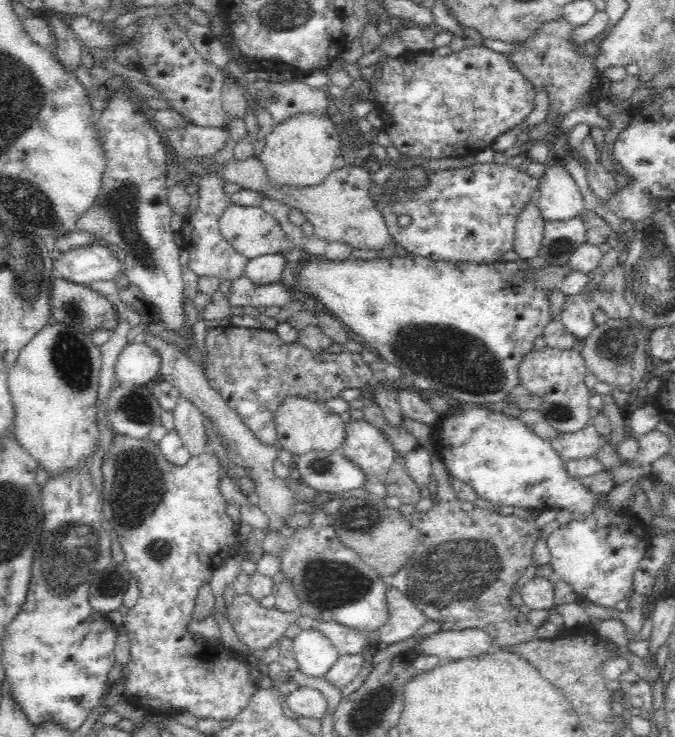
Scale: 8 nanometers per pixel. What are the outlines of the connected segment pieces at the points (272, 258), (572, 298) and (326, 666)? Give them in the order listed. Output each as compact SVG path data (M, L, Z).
M282 252L258 256L249 259L244 275L258 285L273 284L281 281L286 263Z
M578 293L565 297L566 302L562 313L557 319L566 327L566 330L578 339L586 339L597 325L593 317L593 311L588 306L588 300Z
M313 625L293 638L293 651L299 669L308 676L324 677L339 659L338 651L326 635Z

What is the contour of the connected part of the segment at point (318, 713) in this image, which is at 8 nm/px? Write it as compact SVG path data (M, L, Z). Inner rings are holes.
M300 686L286 698L289 710L298 717L321 719L326 714L327 700L319 690Z

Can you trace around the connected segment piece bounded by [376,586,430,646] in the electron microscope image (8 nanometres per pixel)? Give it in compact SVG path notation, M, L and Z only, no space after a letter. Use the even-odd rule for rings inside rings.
M388 586L386 602L390 618L377 630L377 645L390 645L412 636L430 620L404 593Z

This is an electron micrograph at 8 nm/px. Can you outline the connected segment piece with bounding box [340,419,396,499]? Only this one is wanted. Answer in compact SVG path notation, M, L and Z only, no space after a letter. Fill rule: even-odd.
M362 419L346 423L340 451L364 471L364 489L384 499L387 496L385 480L396 455L394 447L370 421Z

